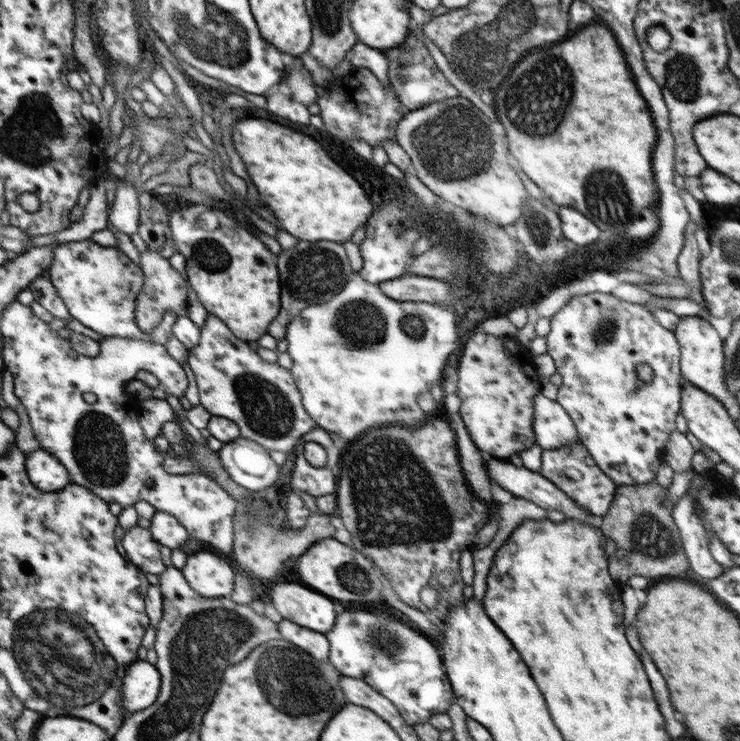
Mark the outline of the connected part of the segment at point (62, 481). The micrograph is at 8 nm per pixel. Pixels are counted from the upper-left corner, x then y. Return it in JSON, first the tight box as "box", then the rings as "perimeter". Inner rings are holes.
{"box":[26,448,71,492],"perimeter":[[[41,448],[26,456],[30,482],[42,492],[58,492],[71,483],[68,471],[53,455]]]}

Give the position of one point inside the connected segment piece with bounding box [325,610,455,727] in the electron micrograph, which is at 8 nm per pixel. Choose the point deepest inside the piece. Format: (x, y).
(402, 663)

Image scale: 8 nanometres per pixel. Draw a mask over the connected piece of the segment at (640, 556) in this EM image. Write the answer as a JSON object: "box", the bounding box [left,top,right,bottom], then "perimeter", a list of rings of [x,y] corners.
{"box":[599,480,690,585],"perimeter":[[[656,480],[641,485],[618,485],[617,487],[613,503],[603,516],[599,530],[607,539],[614,541],[614,545],[618,547],[617,554],[609,558],[609,575],[622,585],[634,575],[640,575],[653,581],[656,577],[683,576],[690,570],[686,552],[682,548],[680,532],[673,519],[675,504],[667,501],[667,492],[668,488],[662,487]]]}

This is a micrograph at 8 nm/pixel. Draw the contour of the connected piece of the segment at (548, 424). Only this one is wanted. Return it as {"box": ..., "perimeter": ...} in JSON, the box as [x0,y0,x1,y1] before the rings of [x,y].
{"box":[533,392,578,450],"perimeter":[[[540,392],[533,396],[533,407],[536,445],[552,450],[578,441],[577,428],[558,401],[546,398]]]}

